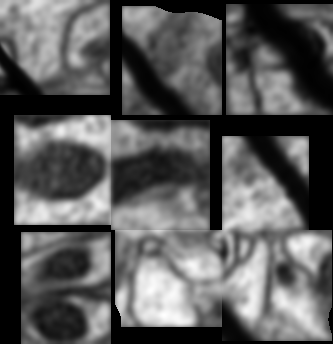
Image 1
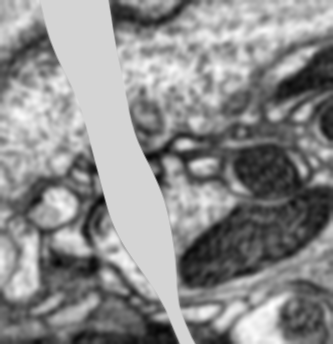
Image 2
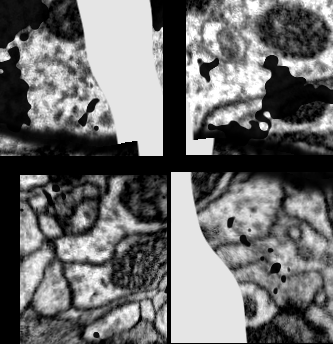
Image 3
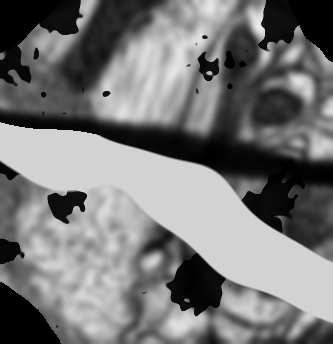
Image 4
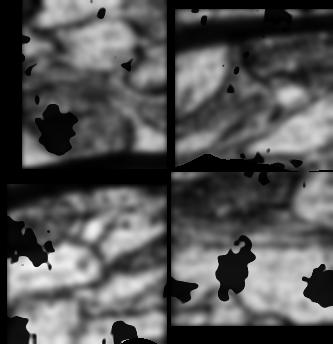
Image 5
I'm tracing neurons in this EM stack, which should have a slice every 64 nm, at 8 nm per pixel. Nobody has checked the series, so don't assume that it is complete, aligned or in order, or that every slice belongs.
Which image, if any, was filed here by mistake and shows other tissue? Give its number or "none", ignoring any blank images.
5

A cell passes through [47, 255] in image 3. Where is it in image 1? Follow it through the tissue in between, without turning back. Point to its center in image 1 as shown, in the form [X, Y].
[209, 296]

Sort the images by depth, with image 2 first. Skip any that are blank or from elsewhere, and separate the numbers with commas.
2, 4, 1, 3

